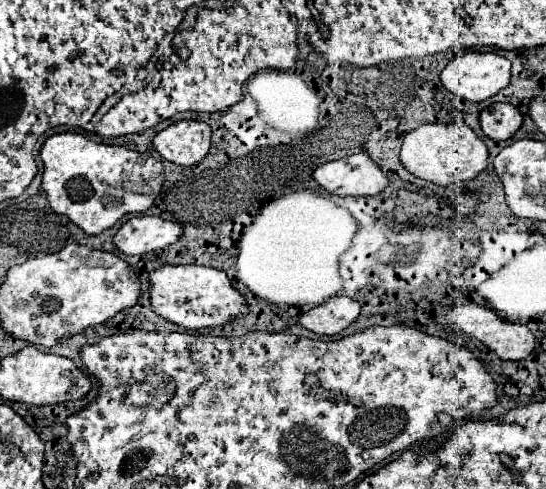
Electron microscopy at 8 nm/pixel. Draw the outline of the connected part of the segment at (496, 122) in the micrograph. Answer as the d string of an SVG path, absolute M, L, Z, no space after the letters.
M491 104L489 108L485 108L479 116L481 120L481 130L485 136L489 136L491 140L509 140L521 126L523 116L521 112L511 106L511 104Z

